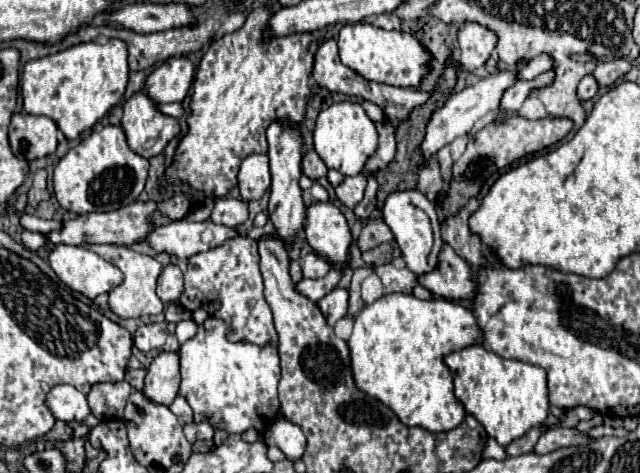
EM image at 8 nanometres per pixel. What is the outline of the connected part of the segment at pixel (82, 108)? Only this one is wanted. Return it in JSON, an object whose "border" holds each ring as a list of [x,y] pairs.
{"border":[[[107,40],[107,44],[87,42],[71,46],[63,52],[31,60],[23,66],[21,74],[21,94],[23,108],[27,114],[47,116],[55,120],[59,130],[69,138],[77,138],[81,132],[93,128],[111,106],[115,106],[123,94],[129,80],[127,68],[127,48],[123,40]]]}

